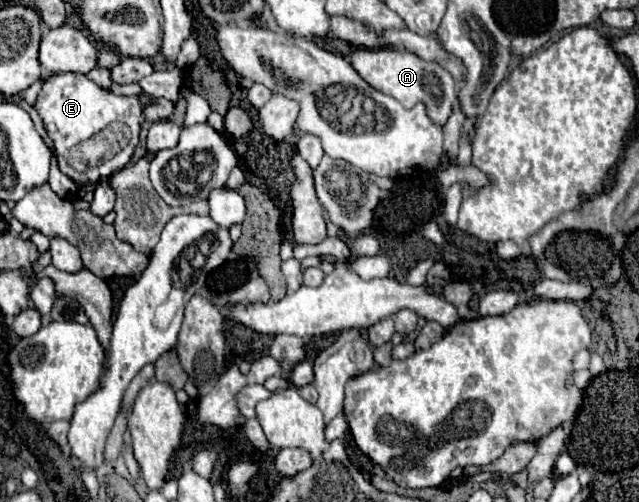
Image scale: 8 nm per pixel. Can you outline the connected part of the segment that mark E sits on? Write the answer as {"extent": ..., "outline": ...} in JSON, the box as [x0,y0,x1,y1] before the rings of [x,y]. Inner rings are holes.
{"extent":[34,73,142,185],"outline":[[[56,73],[56,75],[50,75],[40,93],[38,93],[38,99],[34,103],[34,109],[38,111],[42,123],[44,123],[44,129],[48,133],[48,137],[52,139],[54,143],[54,153],[56,153],[56,159],[58,159],[58,167],[64,175],[68,175],[76,185],[86,185],[86,183],[96,183],[100,181],[102,177],[110,177],[114,171],[120,171],[132,157],[134,153],[134,147],[138,145],[138,133],[140,133],[140,121],[142,121],[142,107],[140,107],[140,101],[136,95],[132,97],[122,97],[122,95],[114,95],[112,91],[106,91],[102,87],[98,87],[96,83],[88,81],[84,75],[80,73]],[[114,121],[120,121],[124,125],[130,127],[132,131],[132,139],[130,143],[120,149],[114,157],[106,159],[104,163],[100,163],[98,167],[94,169],[88,169],[84,173],[78,173],[74,171],[66,157],[68,157],[68,151],[94,137],[98,131],[102,131],[108,123],[114,123]]]}

